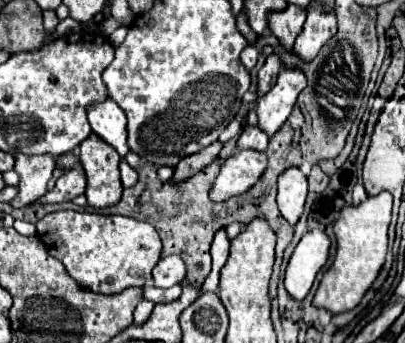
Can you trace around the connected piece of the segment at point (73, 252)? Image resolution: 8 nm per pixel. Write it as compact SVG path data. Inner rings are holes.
M54 211L42 217L36 223L38 237L46 243L46 249L52 257L64 263L68 275L76 279L82 287L92 289L94 293L120 293L126 287L142 287L152 275L154 265L160 259L160 237L150 223L124 217L124 215L98 215L98 213L78 213L78 211Z

